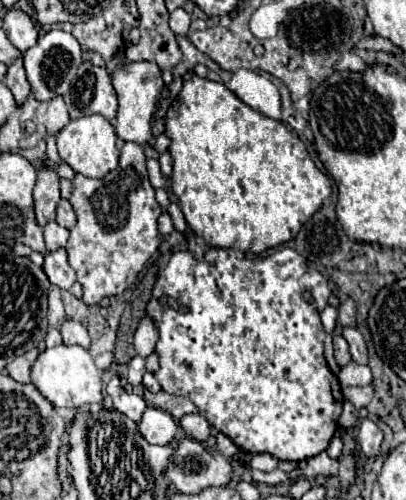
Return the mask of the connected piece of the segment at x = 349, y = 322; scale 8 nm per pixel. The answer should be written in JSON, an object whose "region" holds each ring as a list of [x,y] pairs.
{"region":[[[352,299],[340,303],[338,323],[342,323],[344,327],[356,327],[356,303]]]}

